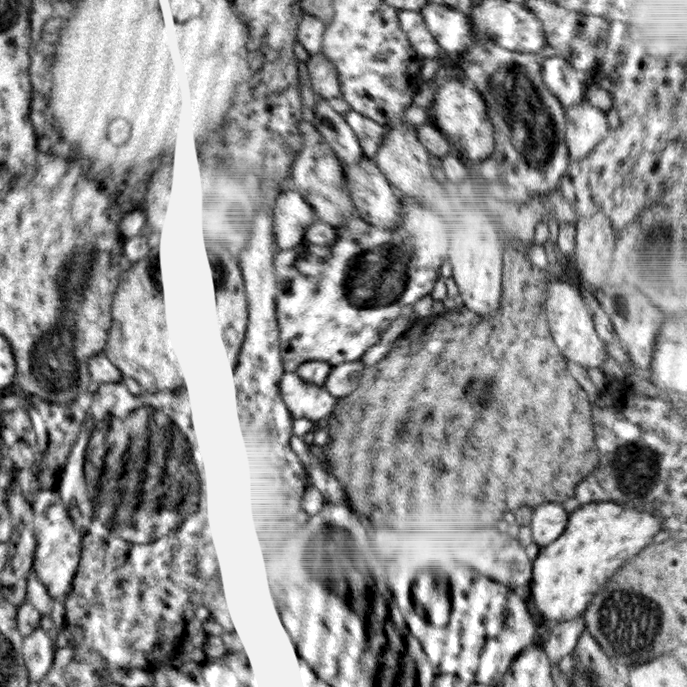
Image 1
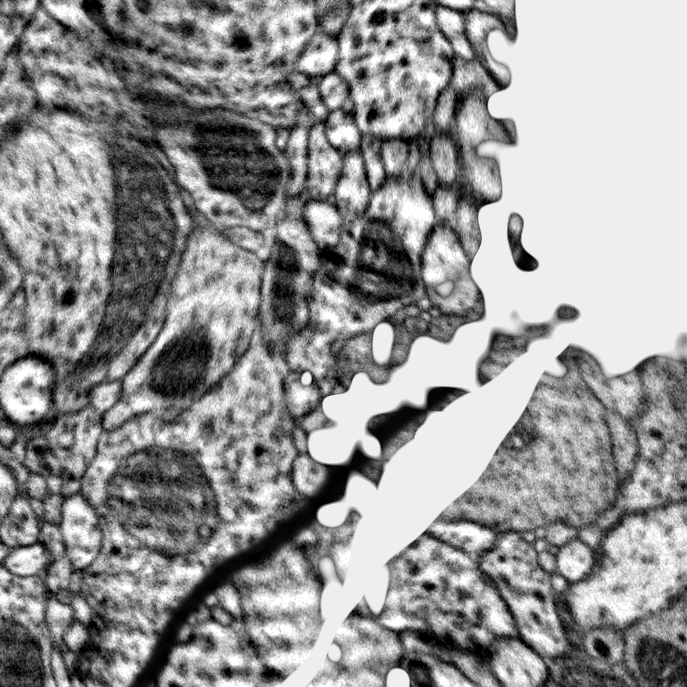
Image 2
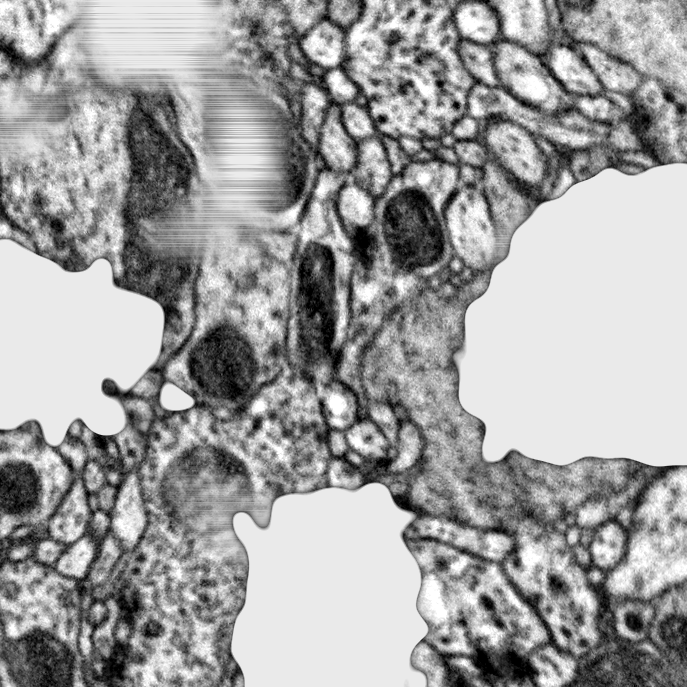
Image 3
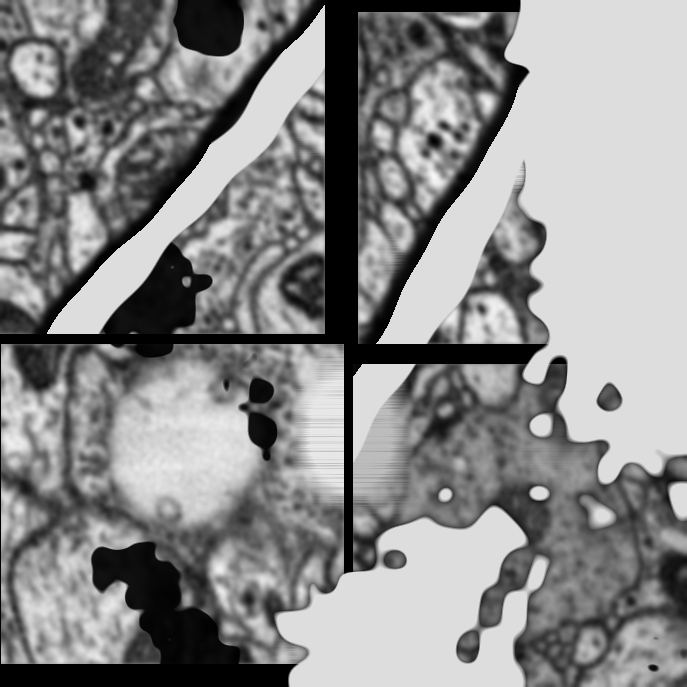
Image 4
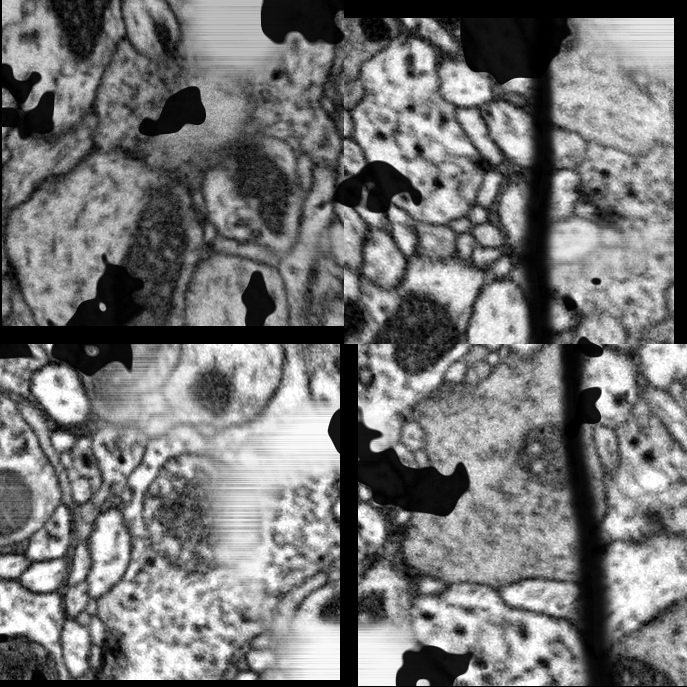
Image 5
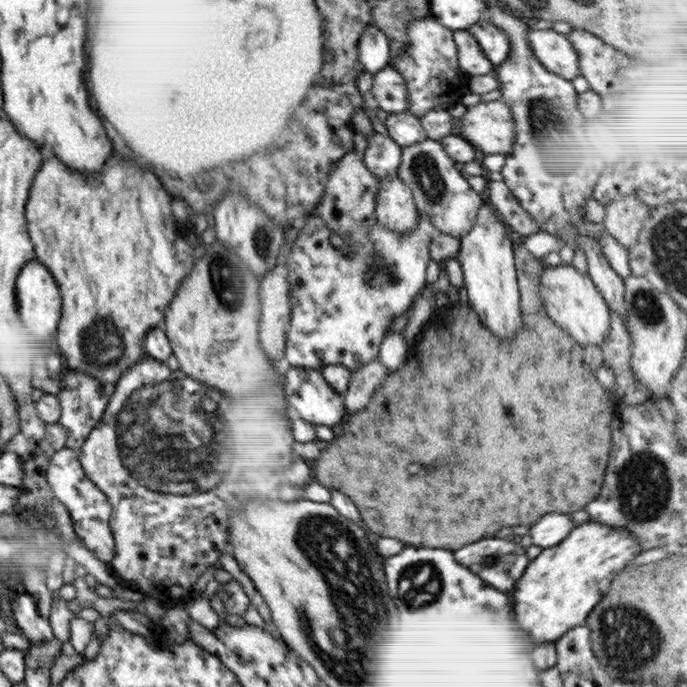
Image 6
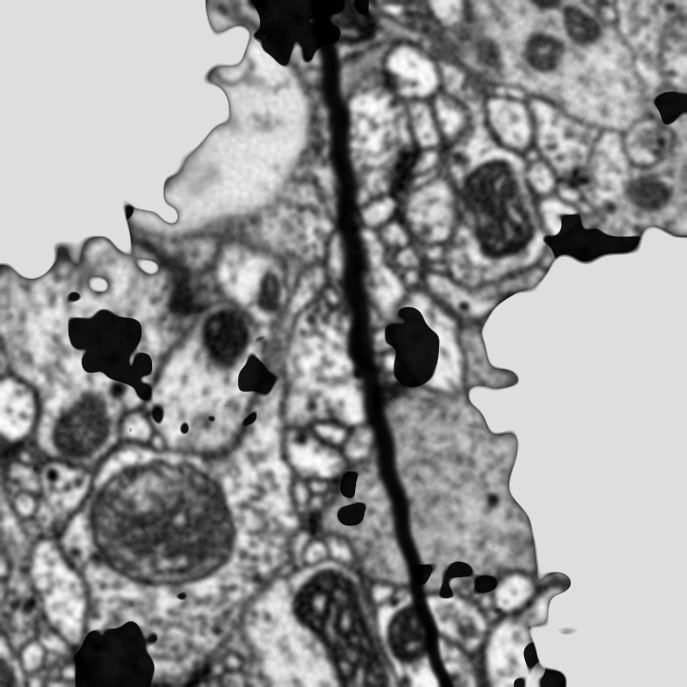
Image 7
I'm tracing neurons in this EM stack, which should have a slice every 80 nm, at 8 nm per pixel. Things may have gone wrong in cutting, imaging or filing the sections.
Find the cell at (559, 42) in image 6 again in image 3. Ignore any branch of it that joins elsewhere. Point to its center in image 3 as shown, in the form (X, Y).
(572, 71)

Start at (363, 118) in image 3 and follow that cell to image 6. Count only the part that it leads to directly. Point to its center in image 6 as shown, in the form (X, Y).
(383, 156)

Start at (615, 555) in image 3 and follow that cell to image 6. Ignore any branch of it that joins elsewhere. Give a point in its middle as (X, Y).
(551, 530)

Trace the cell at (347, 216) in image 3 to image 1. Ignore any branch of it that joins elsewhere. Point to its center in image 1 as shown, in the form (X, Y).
(293, 213)

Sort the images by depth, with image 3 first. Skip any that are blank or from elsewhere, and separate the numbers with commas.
3, 2, 5, 4, 1, 7, 6

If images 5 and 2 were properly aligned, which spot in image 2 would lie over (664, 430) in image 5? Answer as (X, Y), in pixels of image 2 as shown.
(670, 410)

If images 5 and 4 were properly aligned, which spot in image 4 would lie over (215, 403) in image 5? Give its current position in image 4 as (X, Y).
(203, 86)

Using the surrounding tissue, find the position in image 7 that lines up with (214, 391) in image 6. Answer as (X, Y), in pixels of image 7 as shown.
(201, 466)

